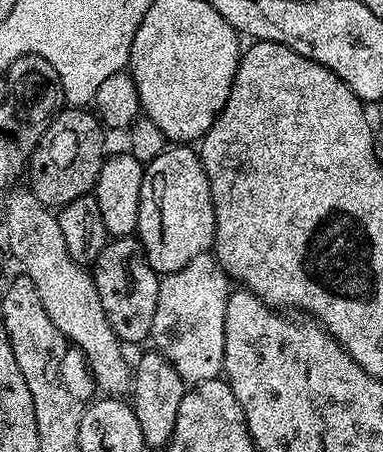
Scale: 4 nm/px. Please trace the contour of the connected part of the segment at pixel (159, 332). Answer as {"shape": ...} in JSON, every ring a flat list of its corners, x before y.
{"shape":[[210,251,197,254,189,266,168,272,160,279,150,343,155,351,169,360,189,386,223,376,227,284,227,273]]}

